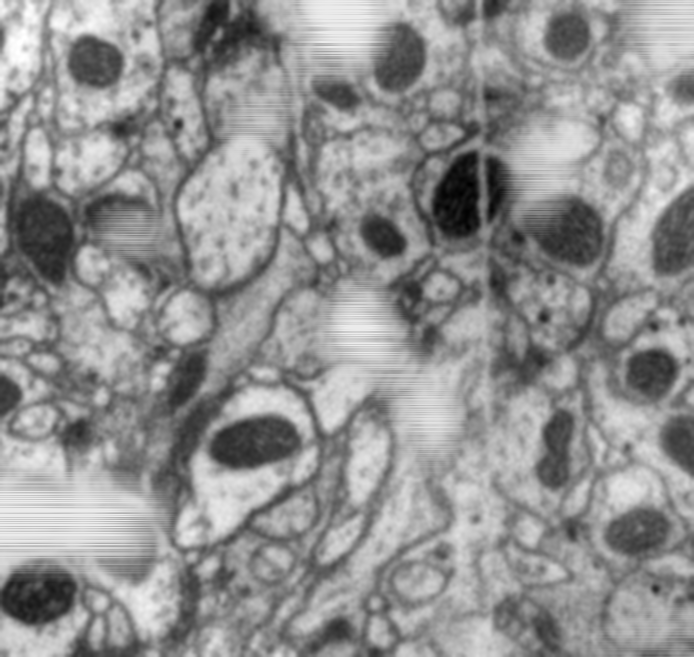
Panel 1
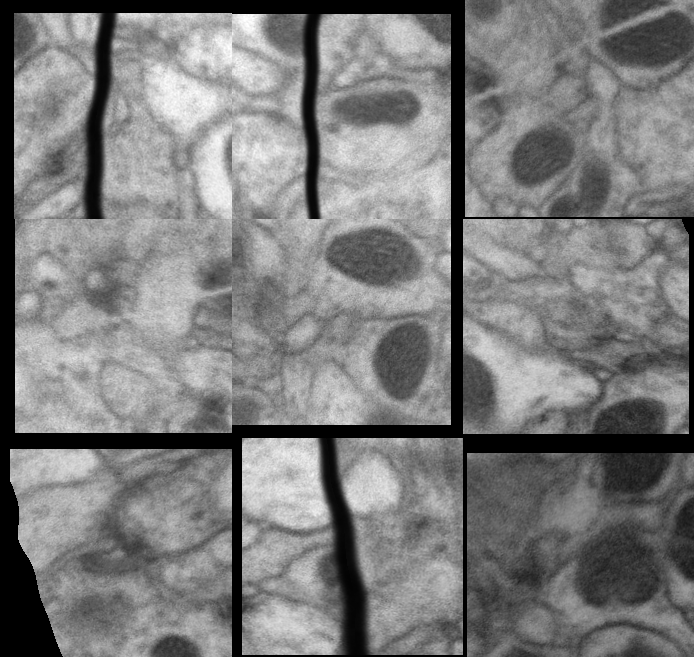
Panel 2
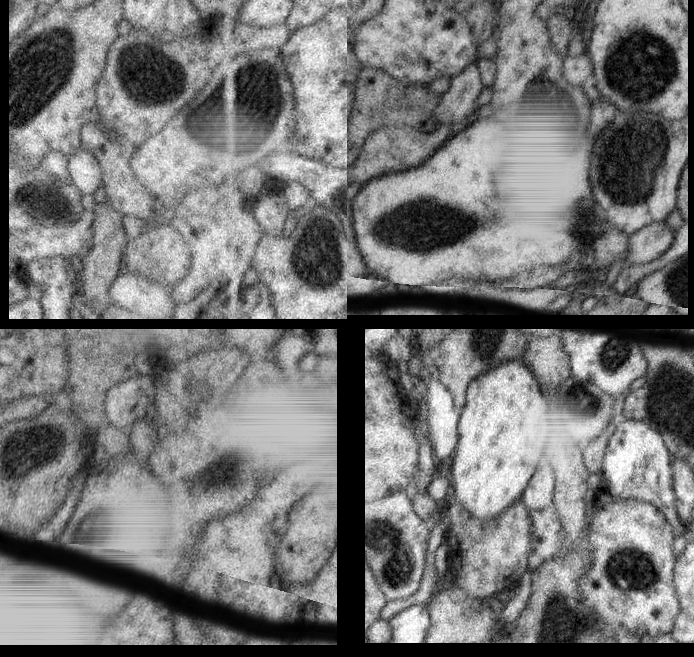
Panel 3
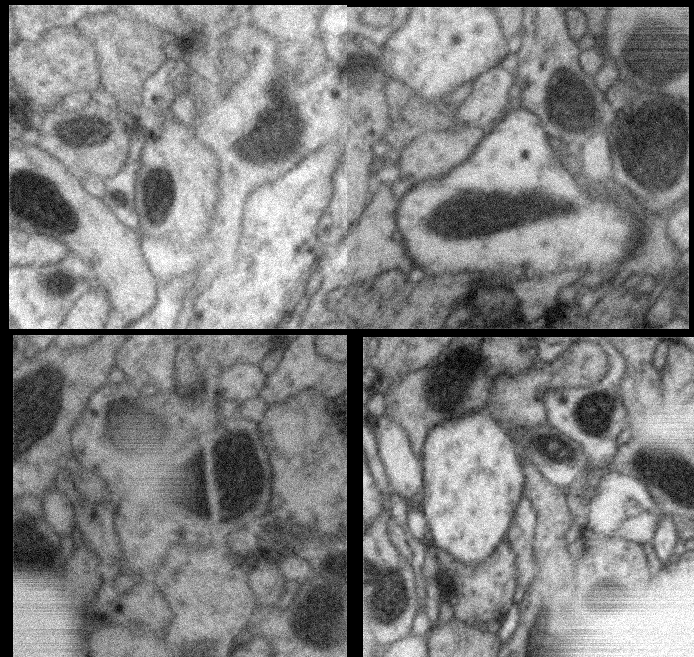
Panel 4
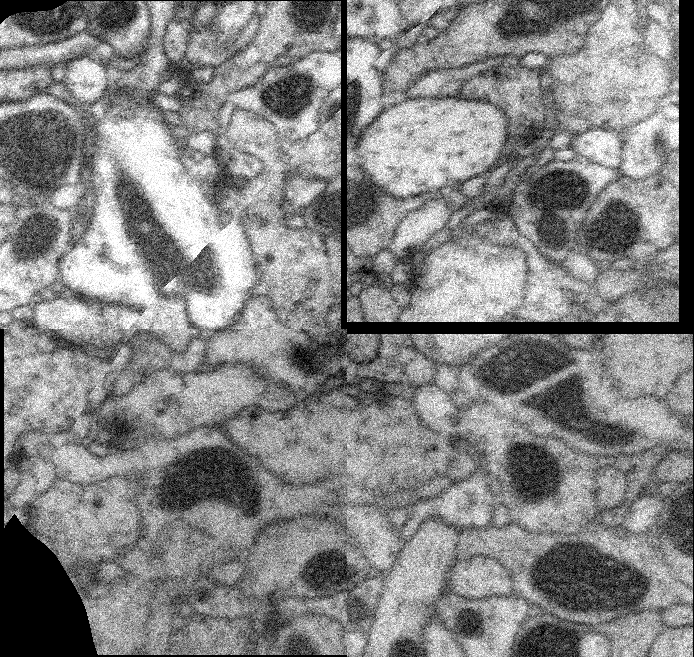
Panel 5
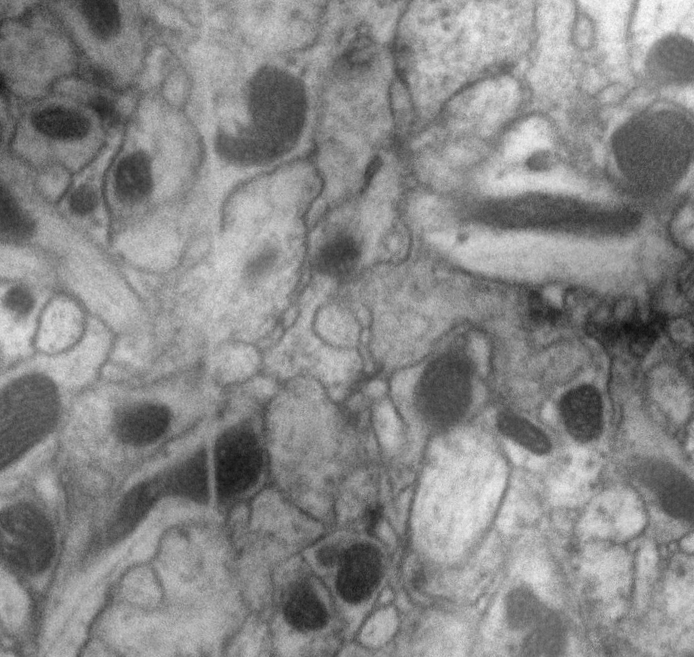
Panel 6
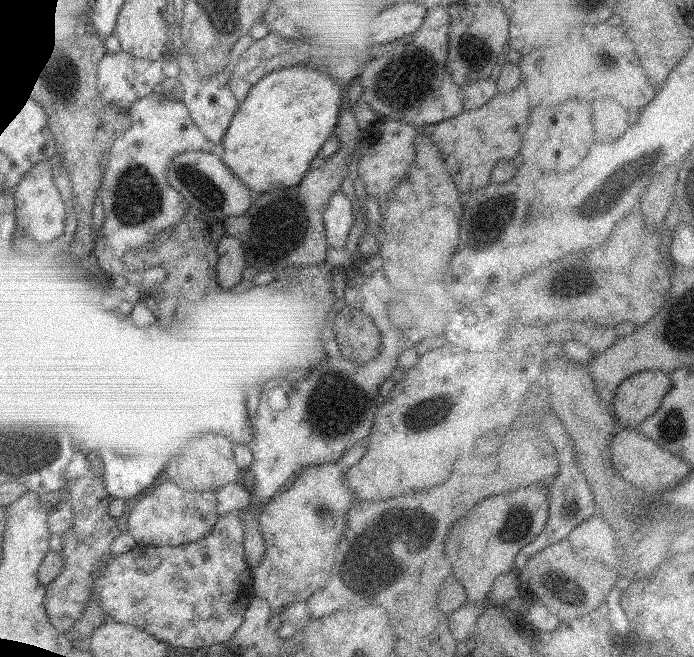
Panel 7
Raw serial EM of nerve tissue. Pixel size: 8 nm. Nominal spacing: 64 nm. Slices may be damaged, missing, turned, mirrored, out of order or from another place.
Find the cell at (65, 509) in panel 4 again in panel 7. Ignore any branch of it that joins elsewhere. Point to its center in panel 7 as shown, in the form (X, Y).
(687, 251)

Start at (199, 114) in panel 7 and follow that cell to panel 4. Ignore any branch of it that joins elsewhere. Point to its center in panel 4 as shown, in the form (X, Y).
(522, 536)

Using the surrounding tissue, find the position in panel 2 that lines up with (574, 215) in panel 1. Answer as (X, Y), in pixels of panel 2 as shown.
(387, 357)

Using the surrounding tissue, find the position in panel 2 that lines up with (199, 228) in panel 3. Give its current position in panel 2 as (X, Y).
(529, 35)

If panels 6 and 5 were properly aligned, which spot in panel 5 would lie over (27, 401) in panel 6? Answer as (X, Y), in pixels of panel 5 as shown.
(564, 578)

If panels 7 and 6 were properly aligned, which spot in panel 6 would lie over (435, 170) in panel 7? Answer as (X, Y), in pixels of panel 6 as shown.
(307, 496)

